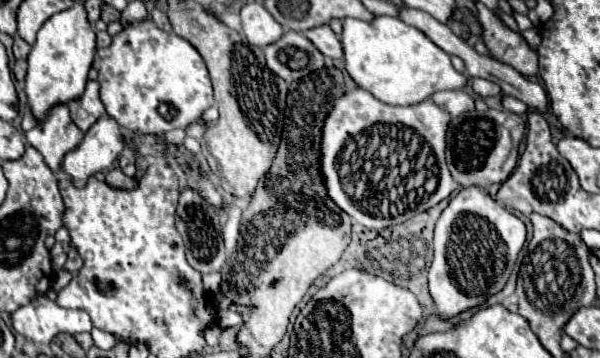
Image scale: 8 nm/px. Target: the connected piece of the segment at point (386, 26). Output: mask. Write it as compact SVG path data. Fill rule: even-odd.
M375 16L373 20L343 20L341 34L345 70L357 86L371 92L377 100L393 106L411 106L423 102L437 90L463 88L467 78L451 66L449 54L433 44L423 32L391 16Z

